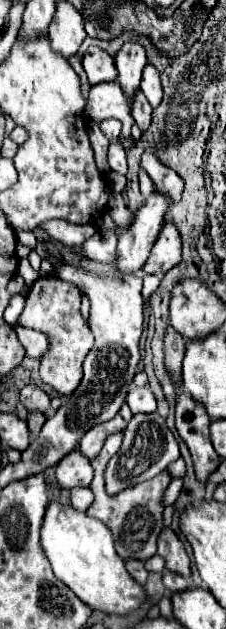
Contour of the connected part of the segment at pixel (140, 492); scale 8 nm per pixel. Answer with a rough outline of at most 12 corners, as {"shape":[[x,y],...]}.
{"shape":[[122,433],[92,459],[94,503],[116,553],[128,561],[156,555],[168,471],[124,489],[104,491],[104,467]]}

